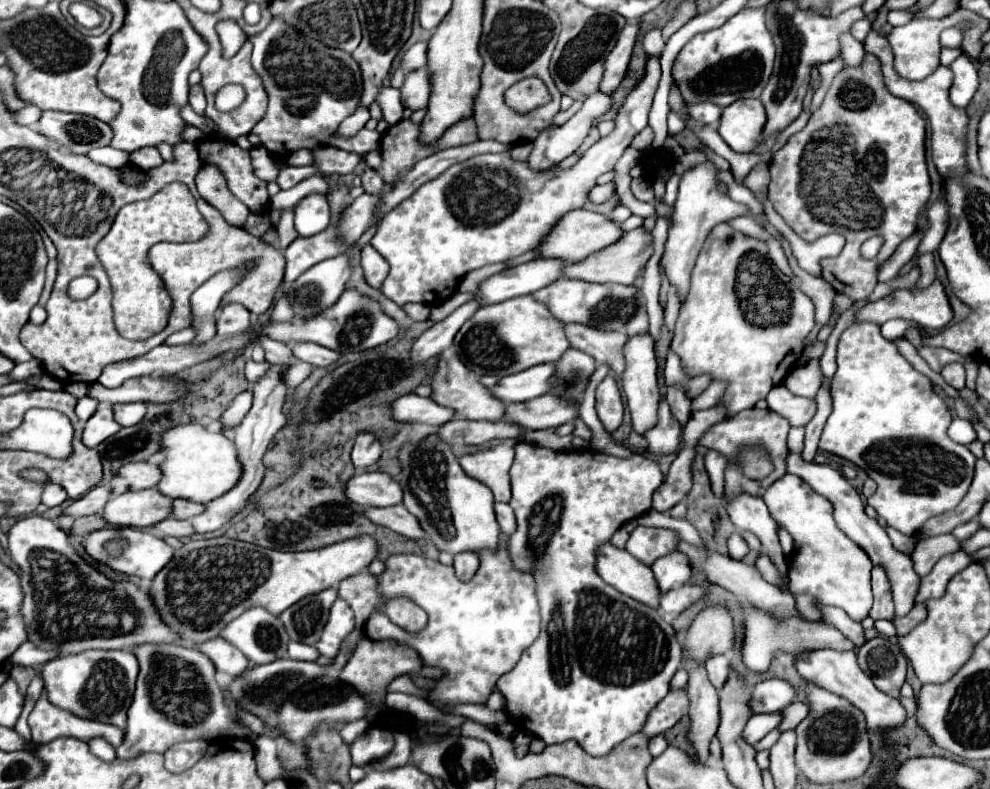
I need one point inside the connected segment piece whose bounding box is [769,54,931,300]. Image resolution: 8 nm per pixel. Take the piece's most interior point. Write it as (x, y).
(863, 140)

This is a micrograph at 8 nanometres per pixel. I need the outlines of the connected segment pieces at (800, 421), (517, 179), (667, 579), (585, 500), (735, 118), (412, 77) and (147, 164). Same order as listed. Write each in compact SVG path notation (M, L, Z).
M775 386L767 394L767 404L771 410L787 418L791 426L801 426L801 428L807 426L817 412L817 404L813 398L795 396L785 386Z
M649 56L643 78L629 92L623 106L617 110L613 132L601 138L597 144L593 144L583 154L583 158L569 170L559 170L559 166L553 166L553 170L535 172L529 170L527 162L515 162L511 154L483 154L471 158L471 162L451 166L437 180L431 180L417 188L407 200L403 200L397 208L385 214L385 218L377 224L377 232L371 240L373 248L389 262L389 274L381 284L381 292L399 306L407 302L425 302L429 306L435 306L445 302L457 290L459 280L469 270L481 268L485 264L505 262L507 258L533 250L533 246L539 244L539 240L565 212L583 206L589 190L595 186L595 178L605 172L611 172L615 162L621 158L625 148L635 138L635 134L639 134L647 126L647 116L653 104L653 96L657 92L659 78L659 58Z
M671 552L671 554L655 560L653 566L655 566L655 580L661 588L661 592L683 586L693 576L693 566L683 552Z
M527 442L515 444L515 462L513 462L513 470L511 470L513 498L511 498L509 506L515 510L515 516L517 516L517 532L509 538L509 554L511 554L511 560L513 560L513 568L517 568L521 572L529 572L529 574L535 576L535 582L537 582L535 592L537 592L537 600L539 600L539 606L541 606L541 634L525 650L525 654L521 656L517 666L511 672L507 672L505 676L499 678L497 690L507 700L505 712L513 720L513 724L517 728L529 730L533 736L545 740L545 744L577 740L581 744L581 748L585 748L585 752L589 752L593 756L609 754L609 750L613 750L613 746L617 742L623 742L625 738L629 738L631 734L641 730L641 726L645 724L647 714L667 696L669 682L671 682L673 674L679 670L679 666L683 662L683 648L677 642L675 630L673 630L673 626L669 622L663 620L659 610L645 608L645 604L635 602L633 598L621 594L619 590L609 586L603 578L599 578L599 574L595 570L597 548L601 544L609 542L611 536L615 534L615 530L619 530L623 526L623 522L629 522L629 520L645 514L647 510L651 510L651 494L657 490L657 486L661 482L663 482L663 474L659 470L657 462L645 458L643 454L633 454L629 458L615 458L615 456L599 454L599 452L593 452L593 450L583 450L583 452L575 450L573 454L561 454L557 450L533 446L533 444L527 444Z
M741 98L723 108L719 134L735 152L751 152L761 142L765 110L761 100Z
M427 68L409 72L403 86L401 86L401 102L405 108L409 110L425 110L427 108L427 100L429 100L429 90L431 82L429 82L429 72Z
M145 147L130 154L130 162L142 170L160 166L164 160L155 147Z

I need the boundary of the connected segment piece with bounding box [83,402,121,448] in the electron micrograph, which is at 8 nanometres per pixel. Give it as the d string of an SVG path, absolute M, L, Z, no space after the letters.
M99 402L97 412L87 420L85 424L85 432L83 432L83 442L89 448L95 448L97 444L101 444L105 438L117 434L117 430L121 428L115 418L113 418L112 405L107 402Z

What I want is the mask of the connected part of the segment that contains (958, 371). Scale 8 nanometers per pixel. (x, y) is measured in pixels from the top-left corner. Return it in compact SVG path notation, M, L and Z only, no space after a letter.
M953 362L953 364L943 366L941 376L943 376L943 380L945 380L949 386L953 386L953 388L957 388L957 390L963 390L963 388L965 388L965 368L963 368L963 364Z

